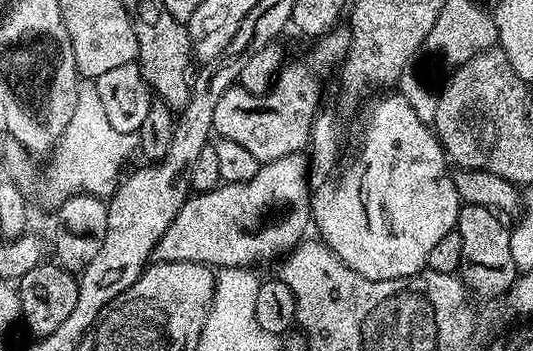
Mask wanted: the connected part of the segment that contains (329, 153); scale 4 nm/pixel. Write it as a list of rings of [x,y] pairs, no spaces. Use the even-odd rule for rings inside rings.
[[[384,93],[372,107],[368,124],[364,127],[364,140],[356,160],[337,177],[336,183],[328,179],[328,167],[336,163],[340,151],[340,131],[336,123],[325,113],[317,114],[312,123],[310,140],[310,216],[317,227],[319,238],[338,256],[343,263],[350,265],[354,273],[362,273],[370,281],[390,281],[411,275],[419,275],[428,266],[428,257],[434,245],[446,233],[456,229],[458,213],[462,202],[454,187],[453,172],[444,148],[440,146],[433,128],[414,113],[414,109],[399,93]]]

